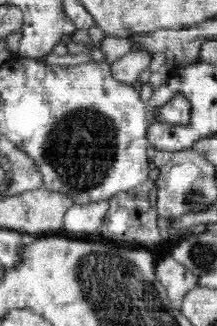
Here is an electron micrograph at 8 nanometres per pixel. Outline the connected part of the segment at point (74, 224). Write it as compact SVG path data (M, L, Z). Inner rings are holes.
M107 200L85 205L74 204L64 215L62 231L95 233L106 218L110 203Z

